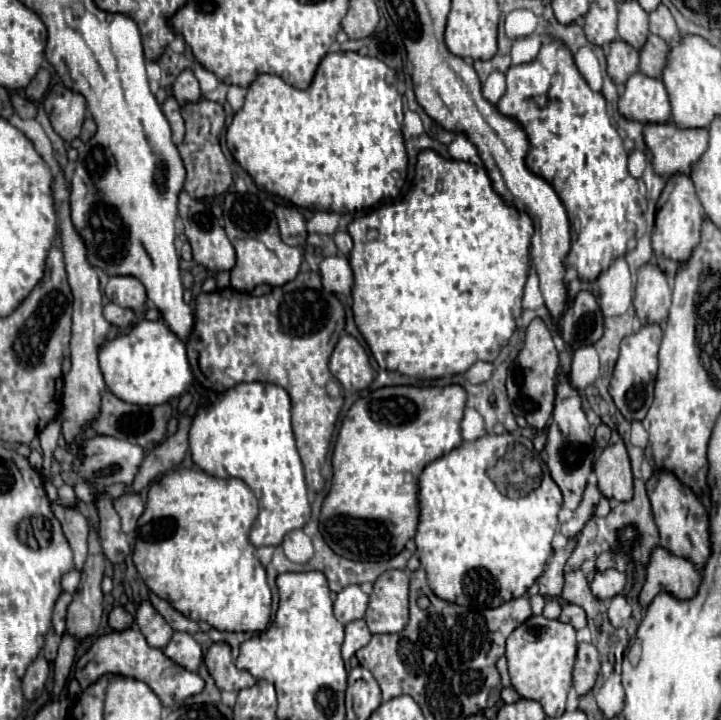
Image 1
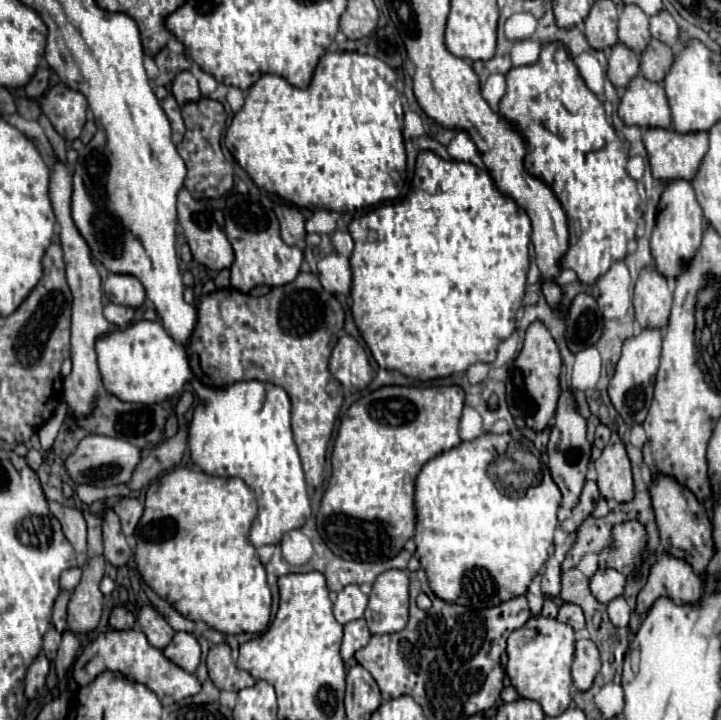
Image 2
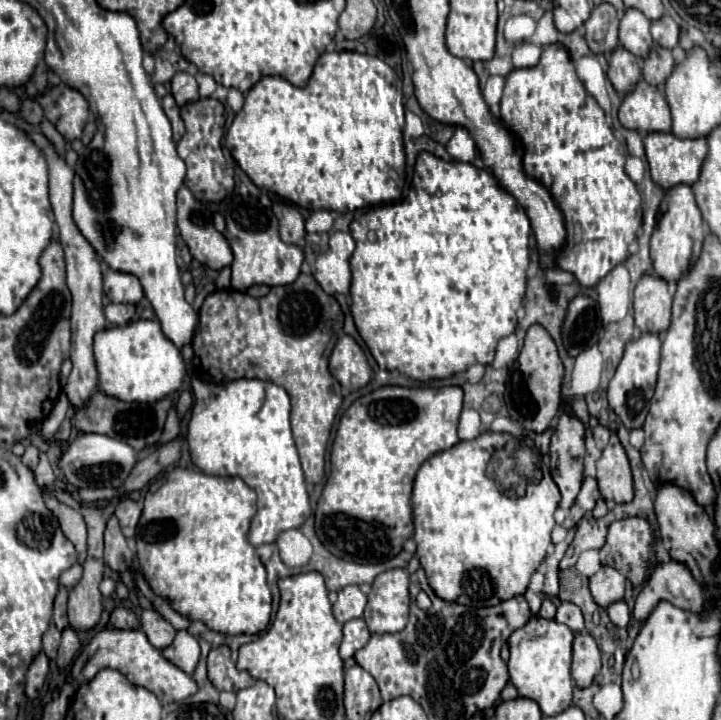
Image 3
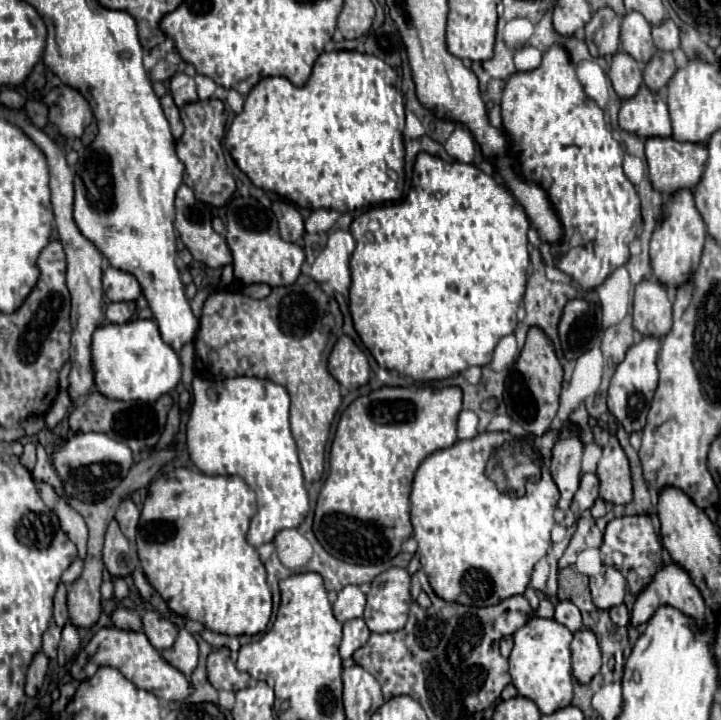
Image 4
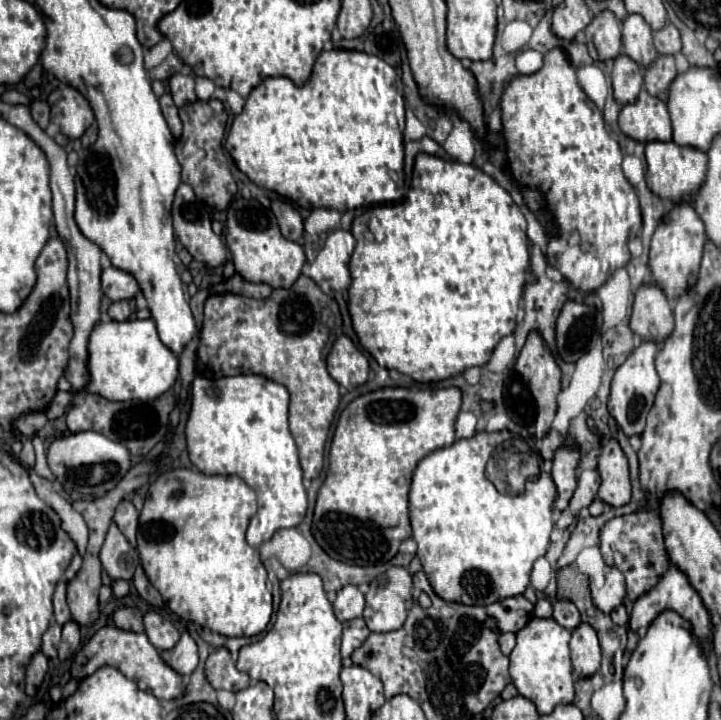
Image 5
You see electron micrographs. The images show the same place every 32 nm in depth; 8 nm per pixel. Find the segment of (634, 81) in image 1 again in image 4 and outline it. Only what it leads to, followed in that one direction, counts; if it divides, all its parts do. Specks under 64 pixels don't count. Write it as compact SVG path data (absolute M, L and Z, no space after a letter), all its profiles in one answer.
M646 86L638 94L626 100L620 108L620 128L646 140L646 138L670 138L670 114L664 94L652 94Z

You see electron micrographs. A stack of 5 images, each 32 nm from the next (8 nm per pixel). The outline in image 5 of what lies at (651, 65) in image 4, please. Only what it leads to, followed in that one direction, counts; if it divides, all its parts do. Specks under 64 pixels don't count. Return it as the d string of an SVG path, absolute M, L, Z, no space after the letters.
M658 56L654 66L650 66L644 74L644 88L652 96L664 96L676 76L678 76L678 72L674 66L674 58L672 56Z

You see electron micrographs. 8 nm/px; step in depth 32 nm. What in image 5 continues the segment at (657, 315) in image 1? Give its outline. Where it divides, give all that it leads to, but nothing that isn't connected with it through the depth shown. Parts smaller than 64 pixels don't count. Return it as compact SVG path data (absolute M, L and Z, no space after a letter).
M650 284L638 288L630 316L630 330L640 334L642 342L656 344L662 344L664 338L672 334L672 308L658 286Z

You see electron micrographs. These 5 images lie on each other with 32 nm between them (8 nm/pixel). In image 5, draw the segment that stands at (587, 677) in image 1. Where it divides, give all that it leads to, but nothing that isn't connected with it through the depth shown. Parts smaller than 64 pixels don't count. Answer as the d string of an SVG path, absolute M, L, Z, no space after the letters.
M580 622L580 626L572 632L570 654L574 670L582 676L592 676L600 668L598 636L596 630L592 630L592 626L588 626L586 622Z

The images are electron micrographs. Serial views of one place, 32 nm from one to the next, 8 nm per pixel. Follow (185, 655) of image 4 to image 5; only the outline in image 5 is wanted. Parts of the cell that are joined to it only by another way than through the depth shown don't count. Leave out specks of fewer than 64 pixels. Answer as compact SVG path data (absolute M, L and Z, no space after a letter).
M184 632L178 640L178 644L172 650L160 652L160 658L174 668L182 676L190 676L194 668L198 666L198 652L196 652L196 642L190 638L188 632Z

